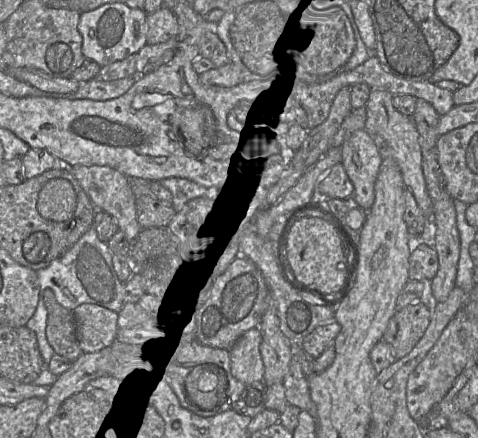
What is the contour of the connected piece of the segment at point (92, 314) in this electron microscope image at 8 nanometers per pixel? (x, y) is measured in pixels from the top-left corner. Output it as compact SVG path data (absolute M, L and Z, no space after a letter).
M93 303L74 308L77 340L83 353L99 351L118 339L119 312Z

